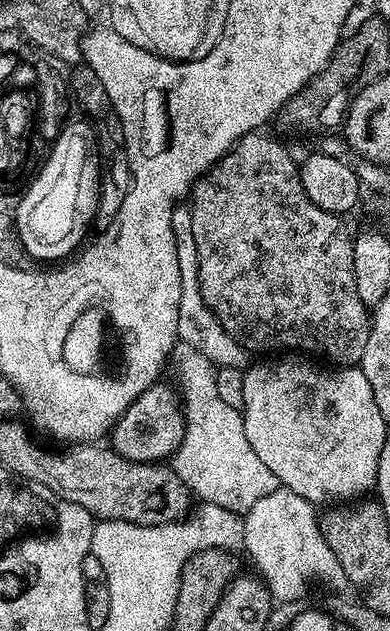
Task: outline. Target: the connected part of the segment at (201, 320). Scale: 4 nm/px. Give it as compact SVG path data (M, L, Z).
M178 204L171 212L171 232L175 236L175 256L179 259L179 276L181 277L181 292L179 294L179 324L177 337L182 342L191 344L195 352L203 352L213 365L230 366L241 370L246 365L247 351L238 344L230 334L219 324L219 320L207 308L199 288L199 252L195 252L198 227L191 220L188 205Z

